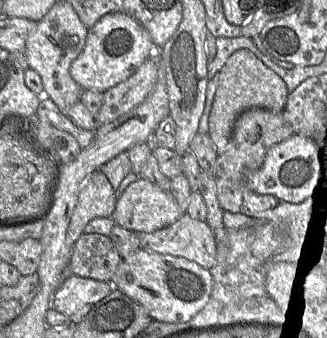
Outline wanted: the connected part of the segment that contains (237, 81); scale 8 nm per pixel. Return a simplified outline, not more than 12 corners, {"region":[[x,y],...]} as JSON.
{"region":[[241,48],[219,71],[208,119],[218,156],[250,108],[282,112],[283,79]]}

